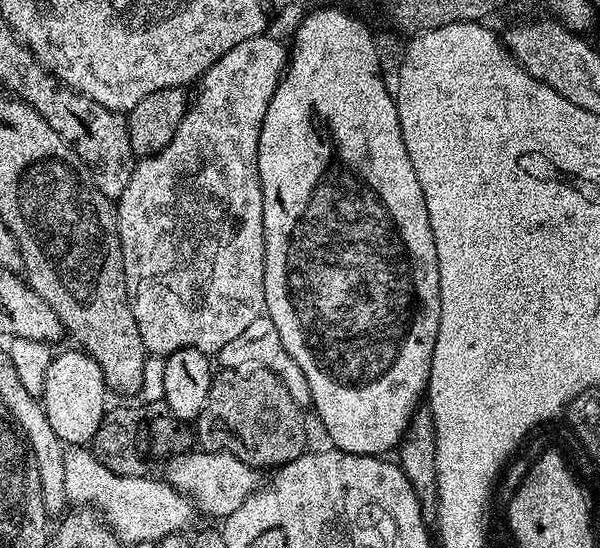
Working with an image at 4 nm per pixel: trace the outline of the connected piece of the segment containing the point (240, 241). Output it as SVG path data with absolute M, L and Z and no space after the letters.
M261 33L255 38L241 40L237 48L229 48L217 64L213 64L204 72L193 90L189 109L177 124L177 132L173 132L173 140L161 148L161 152L140 157L135 164L135 171L125 188L125 192L117 199L119 215L119 239L121 240L121 256L125 268L125 284L127 295L131 301L133 320L137 320L137 328L141 332L141 340L145 344L148 355L166 356L181 348L197 348L208 356L218 355L229 340L241 336L253 320L264 317L265 304L265 236L263 235L263 189L259 179L257 164L257 148L261 136L261 124L265 120L265 112L269 108L269 100L273 100L273 92L283 79L283 72L289 65L289 50L275 38L267 38Z

